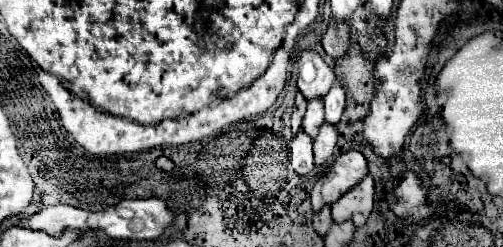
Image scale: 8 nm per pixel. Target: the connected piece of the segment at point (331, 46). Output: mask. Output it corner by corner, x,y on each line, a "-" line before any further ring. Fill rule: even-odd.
331,20
321,44
329,56
341,58
349,48
349,40
351,40
349,22
347,20

